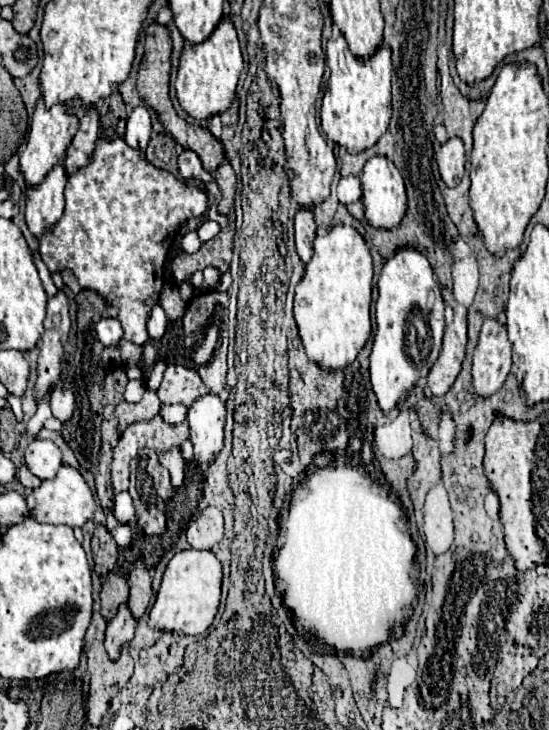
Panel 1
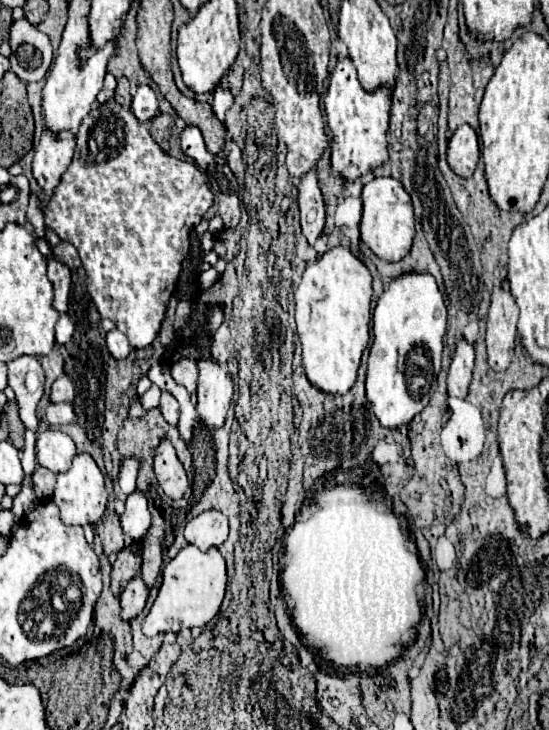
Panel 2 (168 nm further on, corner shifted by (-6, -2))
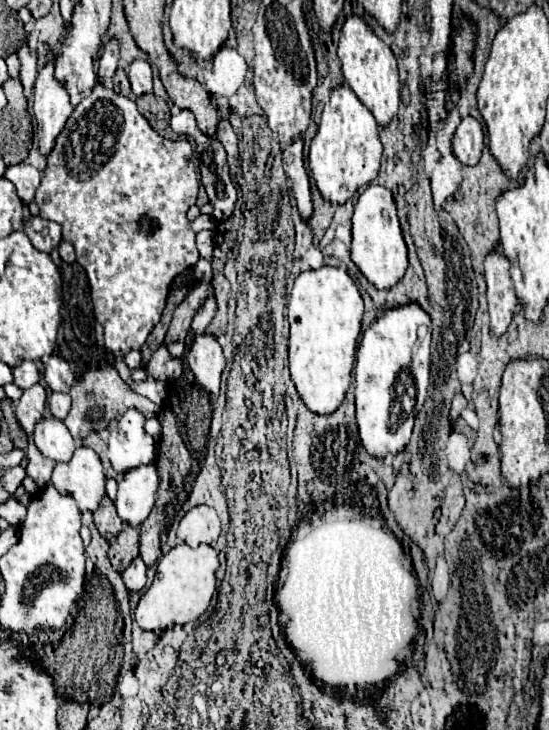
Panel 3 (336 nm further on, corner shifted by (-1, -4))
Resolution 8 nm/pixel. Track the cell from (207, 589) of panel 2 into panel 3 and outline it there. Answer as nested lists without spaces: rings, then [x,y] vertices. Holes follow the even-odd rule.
[[[177,544],[175,548],[171,548],[157,564],[157,574],[151,588],[139,600],[139,606],[135,610],[135,622],[139,624],[139,628],[155,632],[171,628],[175,624],[183,626],[203,616],[217,588],[217,576],[215,576],[217,568],[219,568],[217,552],[207,544],[201,544],[199,548]]]

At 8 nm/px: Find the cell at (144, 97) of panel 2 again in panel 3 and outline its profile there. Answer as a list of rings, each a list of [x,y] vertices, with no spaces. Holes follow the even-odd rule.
[[[135,60],[135,62],[131,62],[129,80],[131,80],[131,92],[133,92],[135,96],[143,96],[143,94],[151,94],[151,92],[153,92],[151,66],[149,66],[145,60]]]

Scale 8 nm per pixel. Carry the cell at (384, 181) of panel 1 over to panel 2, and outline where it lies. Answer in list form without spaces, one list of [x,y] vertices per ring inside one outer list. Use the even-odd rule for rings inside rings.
[[[374,178],[370,184],[364,186],[360,238],[384,262],[400,262],[406,254],[410,254],[414,238],[414,214],[412,214],[412,200],[400,180]]]

